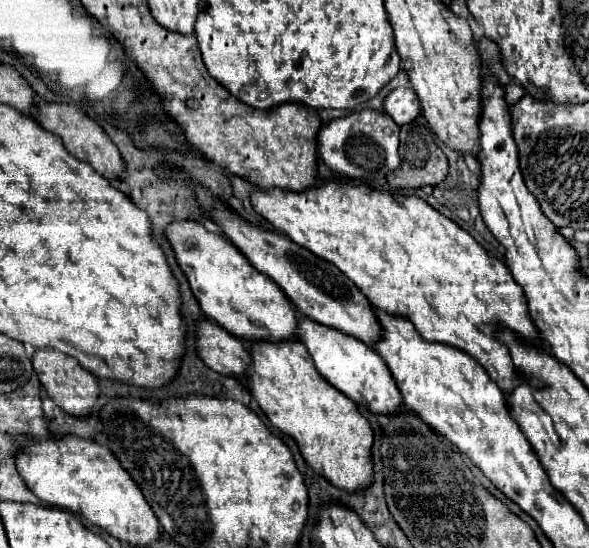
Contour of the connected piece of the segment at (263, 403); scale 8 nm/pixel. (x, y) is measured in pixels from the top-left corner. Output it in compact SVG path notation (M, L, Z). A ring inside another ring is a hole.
M252 342L250 354L254 362L246 374L248 386L272 426L292 436L306 464L336 488L346 492L366 488L374 476L374 432L358 406L318 374L302 342Z

